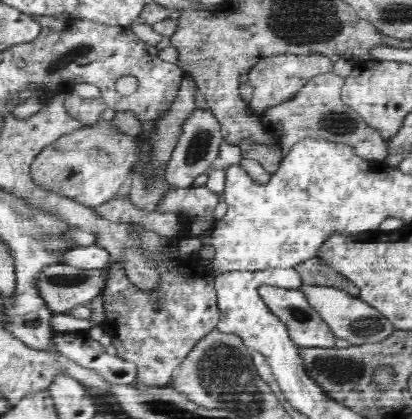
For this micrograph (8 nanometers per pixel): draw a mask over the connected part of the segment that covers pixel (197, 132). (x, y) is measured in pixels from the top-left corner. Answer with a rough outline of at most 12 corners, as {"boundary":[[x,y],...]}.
{"boundary":[[195,109],[181,124],[166,180],[193,187],[217,159],[220,123]]}

